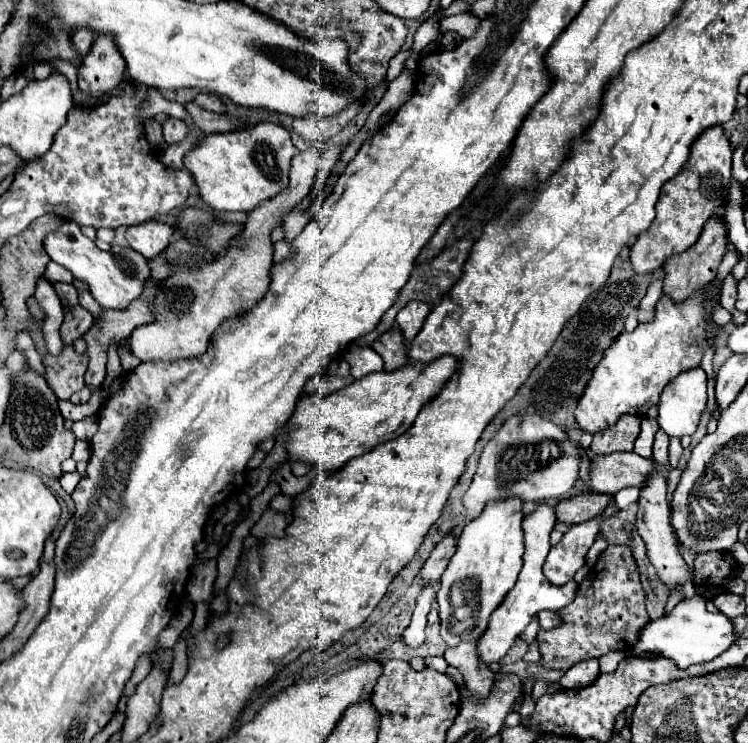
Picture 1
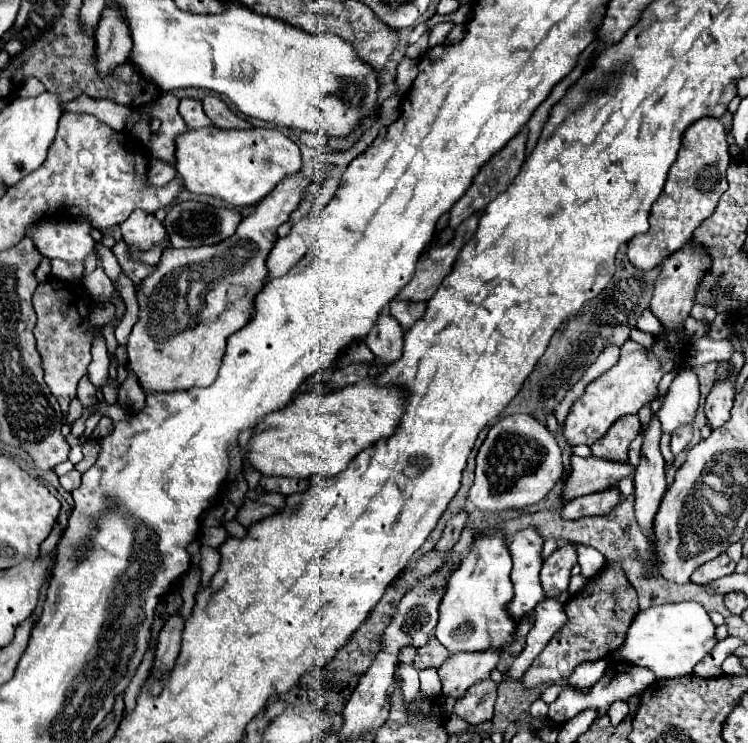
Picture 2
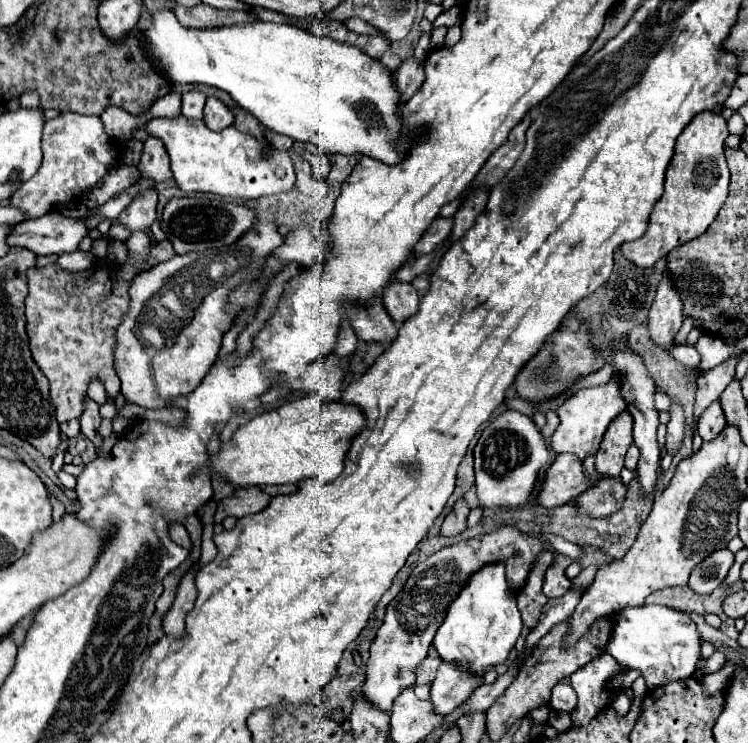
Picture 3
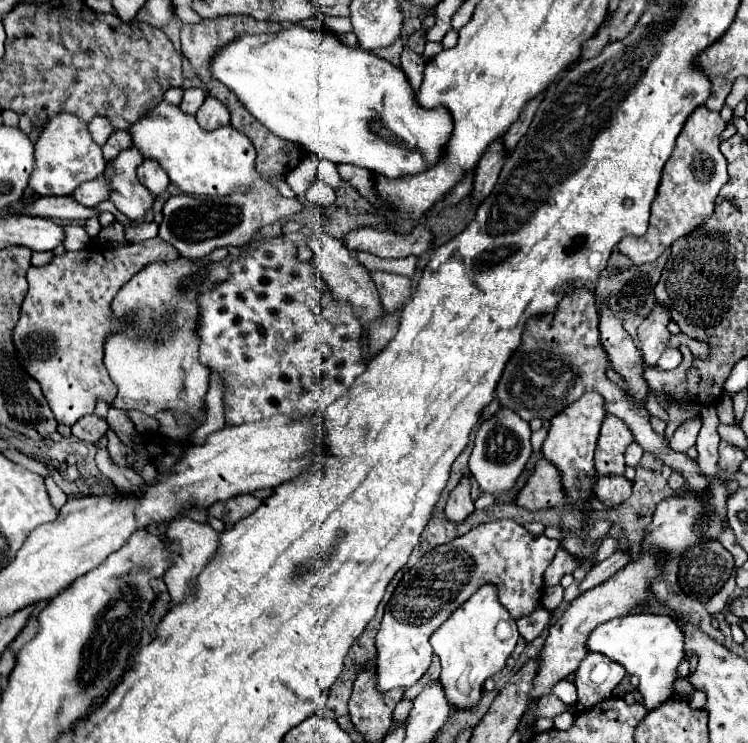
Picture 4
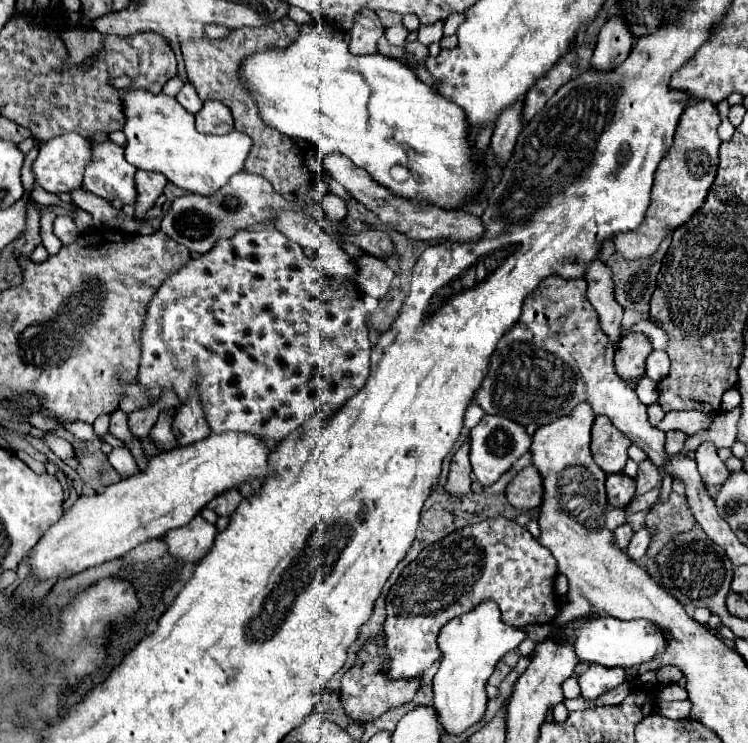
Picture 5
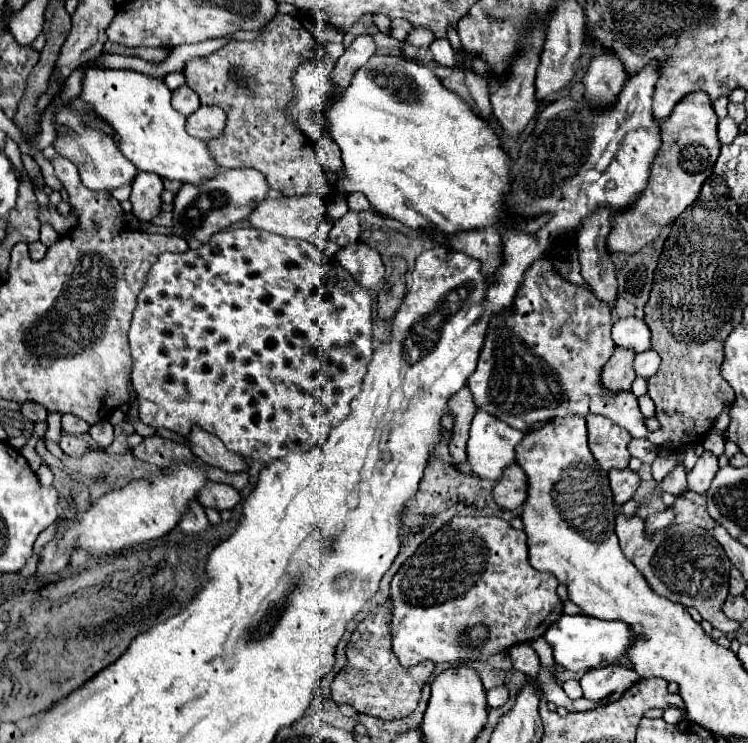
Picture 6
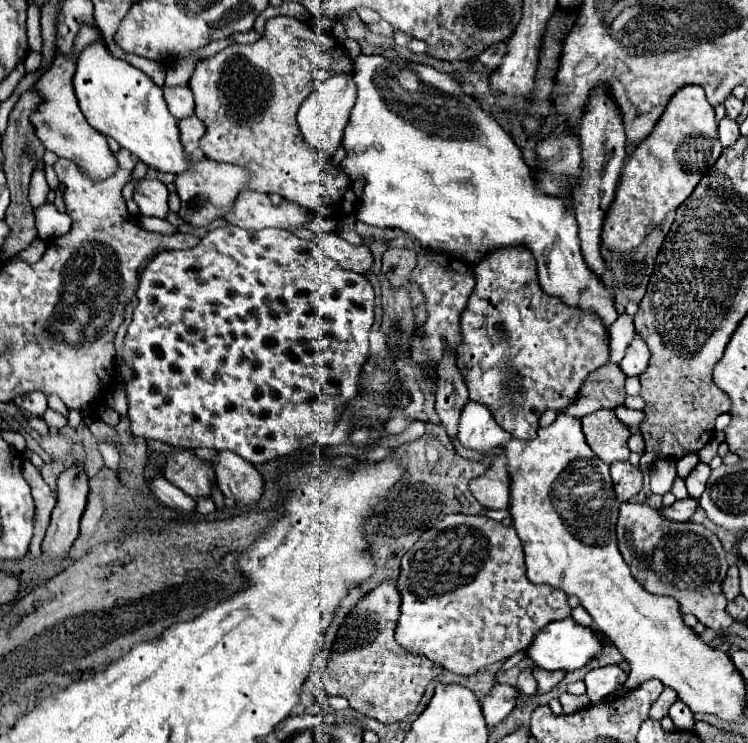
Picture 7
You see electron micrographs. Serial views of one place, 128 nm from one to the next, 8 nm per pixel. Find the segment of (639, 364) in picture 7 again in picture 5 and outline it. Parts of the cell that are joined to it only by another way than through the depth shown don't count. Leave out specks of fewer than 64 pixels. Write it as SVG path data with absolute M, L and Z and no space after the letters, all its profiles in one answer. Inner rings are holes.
M652 352L652 356L648 356L646 360L646 376L652 378L654 382L660 382L662 378L666 378L670 372L670 358L666 352Z

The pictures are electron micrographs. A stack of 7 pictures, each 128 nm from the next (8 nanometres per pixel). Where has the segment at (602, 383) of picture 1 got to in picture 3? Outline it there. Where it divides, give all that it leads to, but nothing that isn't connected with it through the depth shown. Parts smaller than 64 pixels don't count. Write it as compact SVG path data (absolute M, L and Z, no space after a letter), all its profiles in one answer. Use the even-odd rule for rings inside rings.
M614 374L606 384L600 386L592 386L592 388L584 388L578 390L574 396L570 396L560 408L558 408L558 416L560 416L560 426L556 428L556 432L552 434L552 448L556 452L574 452L576 456L580 456L584 460L586 454L594 454L596 448L602 442L602 436L608 428L608 424L622 414L624 410L628 410L628 402L622 396L622 380L618 374Z

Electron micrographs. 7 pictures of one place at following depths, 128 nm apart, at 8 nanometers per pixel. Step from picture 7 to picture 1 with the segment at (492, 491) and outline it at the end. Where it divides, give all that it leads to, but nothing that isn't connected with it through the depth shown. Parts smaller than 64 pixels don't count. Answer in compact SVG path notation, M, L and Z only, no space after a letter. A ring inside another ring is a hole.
M636 452L594 456L590 466L590 488L608 496L630 486L644 488L654 470L656 462L652 458L642 458Z

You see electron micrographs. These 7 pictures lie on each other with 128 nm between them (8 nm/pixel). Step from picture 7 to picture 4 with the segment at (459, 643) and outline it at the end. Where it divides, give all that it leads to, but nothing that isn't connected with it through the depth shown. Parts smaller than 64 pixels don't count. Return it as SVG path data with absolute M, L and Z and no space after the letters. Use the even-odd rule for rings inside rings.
M496 520L480 524L472 532L424 554L424 558L404 574L386 604L384 620L376 634L378 690L410 688L426 674L434 654L428 638L472 596L472 592L476 592L476 588L480 588L480 584L496 584L500 602L510 610L512 618L530 614L542 596L542 576L558 546L558 540L550 540L544 534L532 534L512 520Z

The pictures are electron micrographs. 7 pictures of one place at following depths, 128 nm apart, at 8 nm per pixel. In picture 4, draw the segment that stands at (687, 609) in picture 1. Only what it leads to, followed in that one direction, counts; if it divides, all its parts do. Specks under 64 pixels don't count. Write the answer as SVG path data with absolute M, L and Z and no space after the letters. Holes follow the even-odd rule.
M626 614L612 618L592 630L588 638L588 650L600 652L610 660L622 664L630 676L640 678L638 692L644 698L648 710L662 704L668 696L674 694L674 682L678 680L678 666L686 660L684 654L684 632L672 616L662 614Z

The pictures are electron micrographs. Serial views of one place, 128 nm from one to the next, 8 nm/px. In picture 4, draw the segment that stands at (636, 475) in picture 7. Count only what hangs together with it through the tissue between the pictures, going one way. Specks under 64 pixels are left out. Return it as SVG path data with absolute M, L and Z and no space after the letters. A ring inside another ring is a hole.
M598 476L594 492L606 508L616 508L632 494L632 482L624 476Z

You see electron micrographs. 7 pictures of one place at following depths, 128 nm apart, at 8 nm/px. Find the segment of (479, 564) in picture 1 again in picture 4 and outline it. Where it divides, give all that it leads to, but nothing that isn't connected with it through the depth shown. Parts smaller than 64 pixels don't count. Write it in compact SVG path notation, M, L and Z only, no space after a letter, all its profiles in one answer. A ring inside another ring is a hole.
M482 584L476 594L470 596L458 610L450 614L446 622L430 636L430 644L440 658L442 674L440 682L446 696L456 708L472 708L482 696L482 684L486 678L500 672L510 658L520 634L516 620L500 604L494 584Z

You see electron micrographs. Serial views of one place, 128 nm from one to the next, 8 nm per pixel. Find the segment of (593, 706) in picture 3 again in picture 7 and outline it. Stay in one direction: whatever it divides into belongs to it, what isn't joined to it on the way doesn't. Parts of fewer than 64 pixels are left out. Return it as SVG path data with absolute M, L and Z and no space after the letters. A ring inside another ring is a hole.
M604 666L604 668L594 668L586 674L586 696L590 702L598 702L600 698L606 698L614 694L620 686L626 682L626 672L620 670L618 666Z

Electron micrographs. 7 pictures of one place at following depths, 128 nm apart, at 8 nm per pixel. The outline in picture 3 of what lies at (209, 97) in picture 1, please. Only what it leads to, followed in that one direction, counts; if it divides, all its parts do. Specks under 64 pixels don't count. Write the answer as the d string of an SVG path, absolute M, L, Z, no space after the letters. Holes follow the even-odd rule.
M210 96L206 100L206 108L204 108L204 122L210 130L224 130L234 124L234 114L224 102ZM266 130L265 134L267 139L276 149L289 150L294 144L294 141L288 136L277 134L271 130Z

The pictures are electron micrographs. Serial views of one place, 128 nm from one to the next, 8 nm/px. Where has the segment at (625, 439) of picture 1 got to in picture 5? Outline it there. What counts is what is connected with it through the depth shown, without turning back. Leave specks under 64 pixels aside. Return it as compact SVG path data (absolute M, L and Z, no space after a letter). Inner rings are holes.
M598 416L592 426L592 456L594 462L606 472L622 472L628 460L626 450L632 442L618 428L612 426L608 416Z

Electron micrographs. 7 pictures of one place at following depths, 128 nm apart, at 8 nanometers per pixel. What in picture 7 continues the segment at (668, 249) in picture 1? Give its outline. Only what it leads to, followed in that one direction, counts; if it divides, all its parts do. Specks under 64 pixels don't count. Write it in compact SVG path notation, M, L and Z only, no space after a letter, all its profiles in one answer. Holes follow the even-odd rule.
M688 86L682 88L664 110L664 116L658 120L652 134L648 134L642 144L634 150L632 158L624 164L620 184L616 190L616 198L612 202L612 208L608 210L608 216L604 220L602 228L602 246L612 252L628 252L636 248L654 228L660 226L660 222L666 218L670 210L676 210L696 188L700 178L704 176L706 168L712 168L712 164L720 158L722 144L718 142L718 122L714 118L714 108L708 104L706 94L702 88Z

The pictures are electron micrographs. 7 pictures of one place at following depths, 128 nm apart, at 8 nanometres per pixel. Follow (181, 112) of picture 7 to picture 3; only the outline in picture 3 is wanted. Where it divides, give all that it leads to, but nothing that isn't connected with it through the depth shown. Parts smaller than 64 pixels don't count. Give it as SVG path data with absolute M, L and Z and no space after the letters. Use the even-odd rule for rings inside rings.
M188 92L182 96L182 114L190 120L202 120L204 118L204 102L206 94L202 92Z

